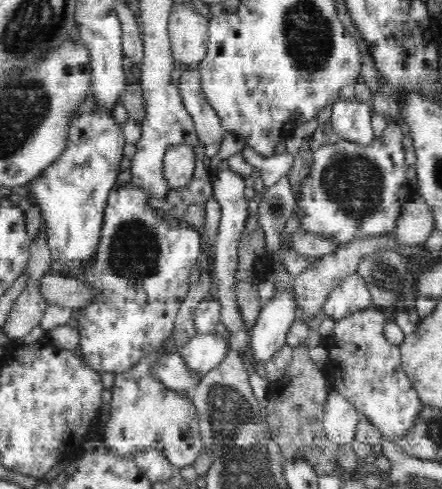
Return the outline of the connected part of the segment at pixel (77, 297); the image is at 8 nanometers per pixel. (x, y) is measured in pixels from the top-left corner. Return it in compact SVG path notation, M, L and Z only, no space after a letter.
M48 272L39 281L39 290L49 305L81 308L96 296L97 289L91 289L83 281Z

